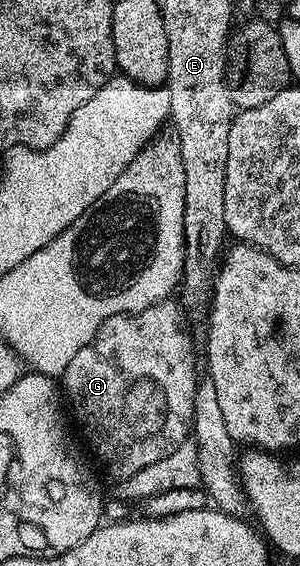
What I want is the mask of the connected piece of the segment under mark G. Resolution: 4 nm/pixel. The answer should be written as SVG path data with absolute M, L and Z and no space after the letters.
M174 300L157 302L139 314L117 314L104 320L93 340L72 356L72 364L68 364L60 382L69 413L72 418L74 413L91 452L102 461L111 479L132 477L142 468L176 453L191 437L194 397L200 379L194 367L194 342L189 332L182 330L182 310Z

